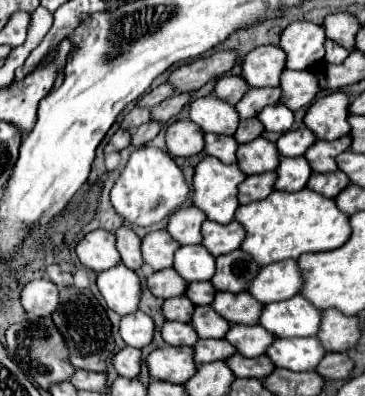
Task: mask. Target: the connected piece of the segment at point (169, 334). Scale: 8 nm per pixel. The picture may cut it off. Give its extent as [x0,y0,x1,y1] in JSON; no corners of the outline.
[160,322,198,346]

